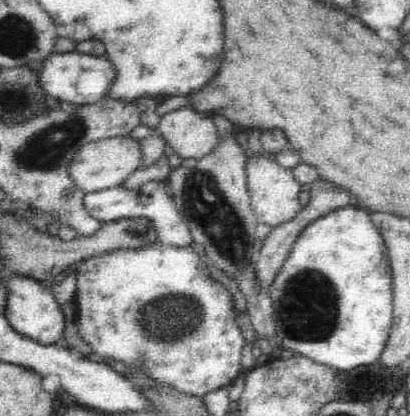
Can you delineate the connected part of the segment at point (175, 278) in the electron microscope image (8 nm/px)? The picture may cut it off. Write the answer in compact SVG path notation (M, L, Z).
M157 240L142 248L121 248L97 256L87 256L77 264L76 290L74 292L72 303L76 310L75 330L81 336L81 339L91 347L91 357L99 356L105 360L114 360L122 362L124 365L131 367L131 370L141 369L147 377L173 387L176 391L185 393L189 396L201 397L211 390L217 390L225 384L231 385L235 378L242 370L241 366L241 348L245 339L241 335L241 329L237 325L237 310L234 306L233 298L227 288L211 277L209 270L203 266L200 258L200 251L195 247L175 247L161 243Z

